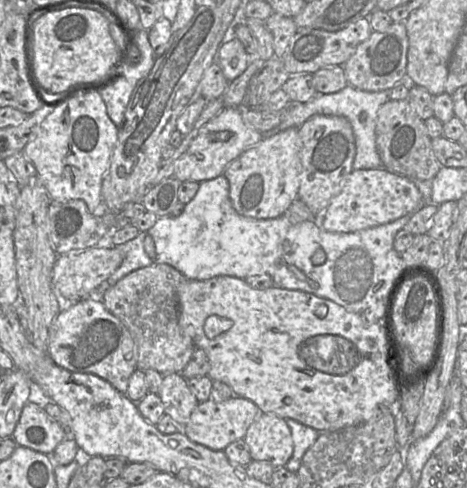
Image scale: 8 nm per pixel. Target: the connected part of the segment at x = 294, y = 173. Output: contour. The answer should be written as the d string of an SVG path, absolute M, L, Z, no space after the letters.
M291 127L270 137L231 161L223 175L229 183L229 198L242 216L255 219L274 219L286 212L298 198L300 185L301 138L299 128Z

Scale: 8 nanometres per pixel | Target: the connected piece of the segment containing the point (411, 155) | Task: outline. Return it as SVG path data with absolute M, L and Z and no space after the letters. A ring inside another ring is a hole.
M407 99L388 100L378 110L376 121L376 145L383 167L410 179L432 180L442 165L432 148L424 120L412 109Z

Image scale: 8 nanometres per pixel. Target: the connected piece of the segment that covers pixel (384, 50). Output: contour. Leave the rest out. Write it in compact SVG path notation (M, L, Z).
M393 22L385 32L373 31L342 65L348 85L369 92L389 91L406 75L408 46L404 22Z

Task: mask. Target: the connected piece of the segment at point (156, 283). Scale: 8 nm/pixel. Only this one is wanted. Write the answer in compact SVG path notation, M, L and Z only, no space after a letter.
M153 264L126 275L104 293L104 306L128 329L135 342L137 369L153 369L162 375L181 373L196 350L178 323L177 290L185 280L174 267Z

